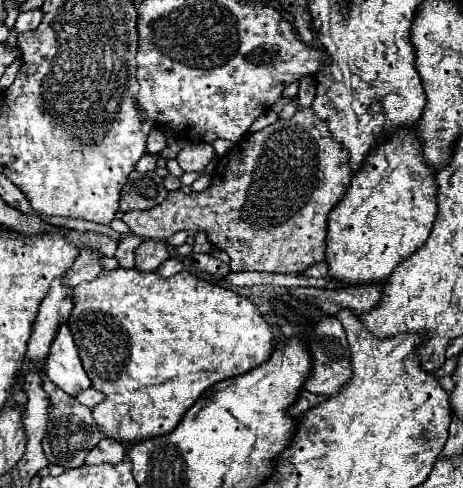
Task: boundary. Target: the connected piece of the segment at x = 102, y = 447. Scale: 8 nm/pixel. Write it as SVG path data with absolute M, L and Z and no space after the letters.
M102 439L102 443L98 443L98 447L94 447L86 455L86 465L120 463L124 459L124 453L126 453L126 449L122 447L122 443L112 441L112 439Z

